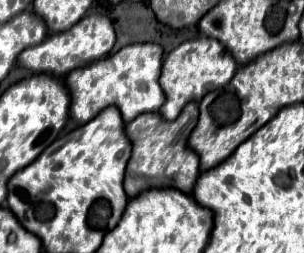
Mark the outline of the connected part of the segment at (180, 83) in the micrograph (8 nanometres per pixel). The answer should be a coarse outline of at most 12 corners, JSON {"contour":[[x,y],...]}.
{"contour":[[210,37],[168,53],[160,115],[172,121],[236,73],[234,57]]}

